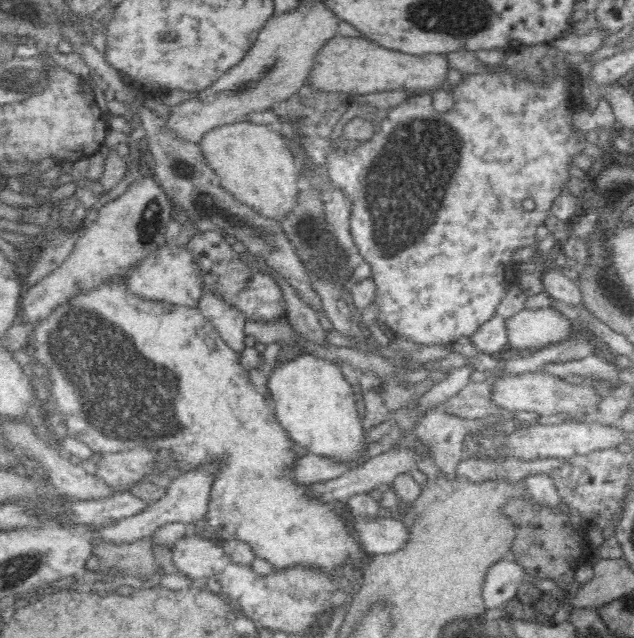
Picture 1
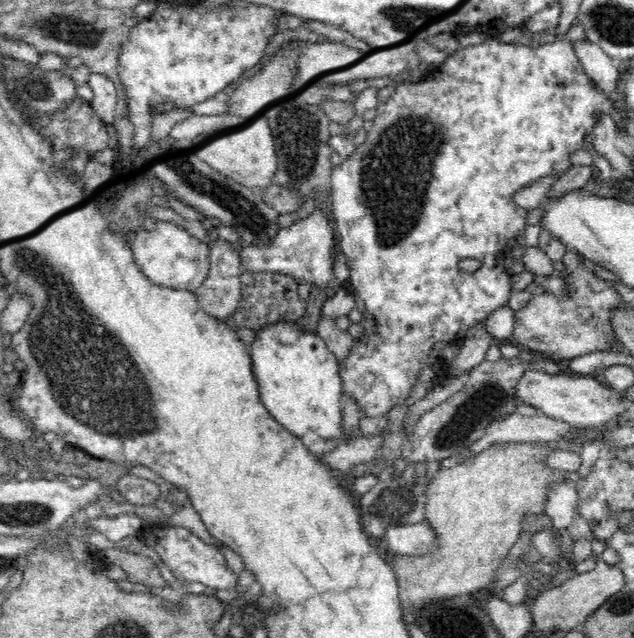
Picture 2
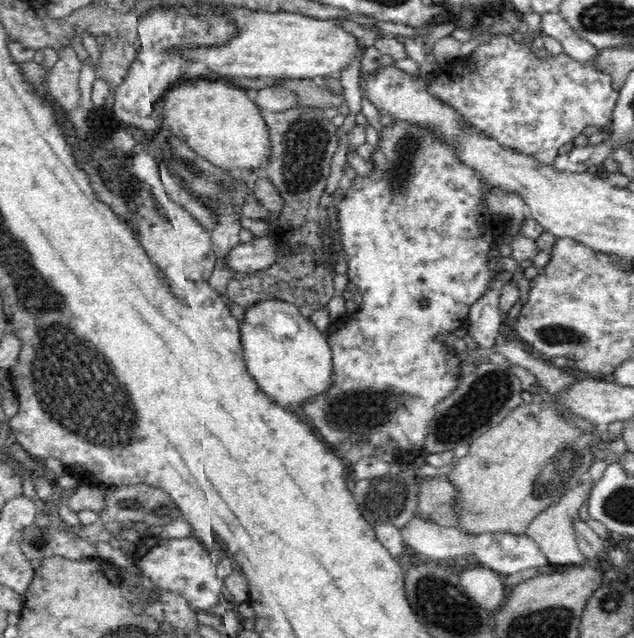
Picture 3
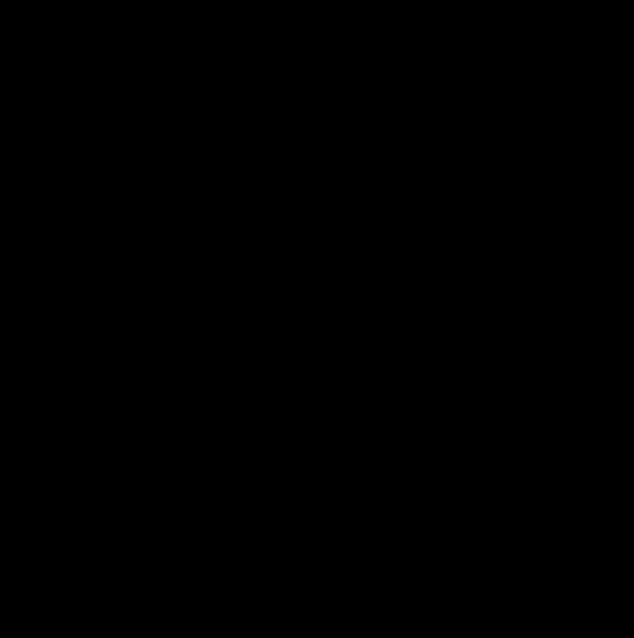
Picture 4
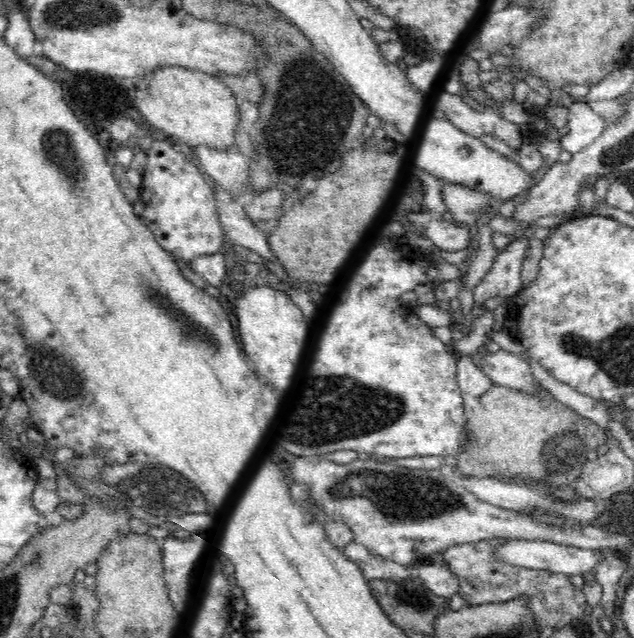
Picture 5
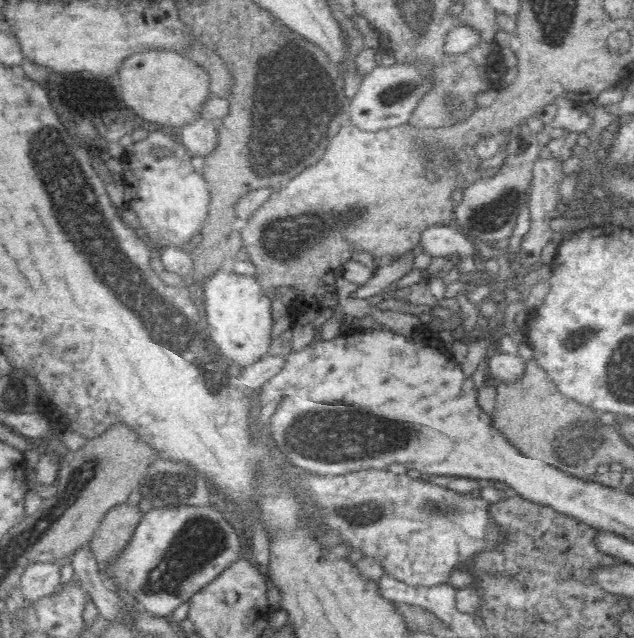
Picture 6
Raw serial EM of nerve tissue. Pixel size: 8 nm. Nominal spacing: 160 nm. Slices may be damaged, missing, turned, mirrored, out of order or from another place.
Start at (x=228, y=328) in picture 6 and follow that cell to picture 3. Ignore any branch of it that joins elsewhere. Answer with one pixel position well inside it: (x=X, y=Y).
(x=286, y=354)

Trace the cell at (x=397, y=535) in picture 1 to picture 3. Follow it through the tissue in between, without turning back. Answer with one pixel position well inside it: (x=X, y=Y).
(x=509, y=554)

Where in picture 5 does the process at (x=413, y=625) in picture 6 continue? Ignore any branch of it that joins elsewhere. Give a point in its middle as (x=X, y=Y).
(x=410, y=606)

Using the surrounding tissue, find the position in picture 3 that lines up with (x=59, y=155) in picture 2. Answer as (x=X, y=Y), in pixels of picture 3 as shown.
(x=55, y=157)

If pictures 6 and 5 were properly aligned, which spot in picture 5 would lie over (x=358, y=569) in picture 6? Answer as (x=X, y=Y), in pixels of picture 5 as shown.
(x=314, y=550)

